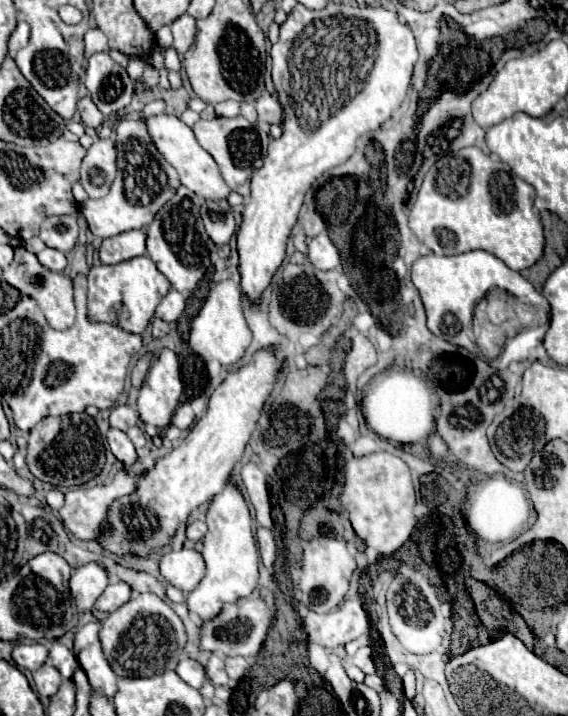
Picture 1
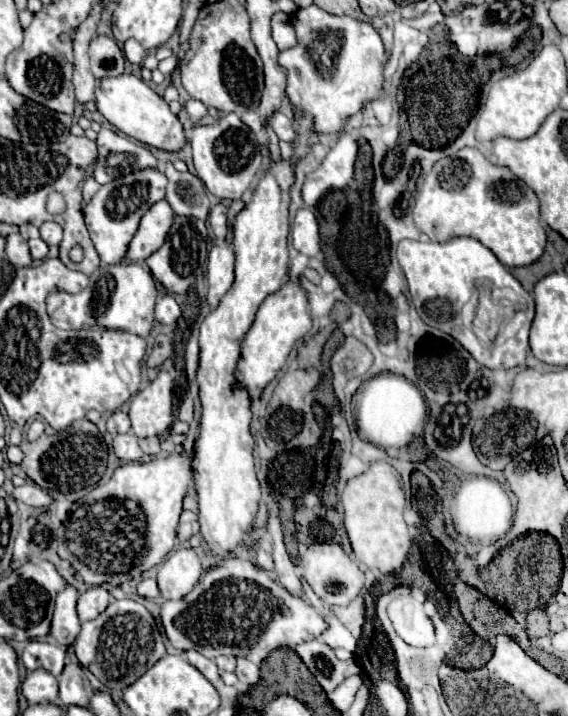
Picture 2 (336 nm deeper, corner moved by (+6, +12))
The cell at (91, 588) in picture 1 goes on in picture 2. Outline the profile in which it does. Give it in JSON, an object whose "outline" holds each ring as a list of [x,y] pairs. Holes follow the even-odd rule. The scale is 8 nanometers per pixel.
{"outline":[[[65,586],[65,590],[57,596],[57,606],[55,606],[49,634],[63,646],[69,646],[71,642],[75,642],[75,638],[79,636],[79,630],[81,630],[77,610],[75,610],[77,596],[79,594],[73,586]]]}

